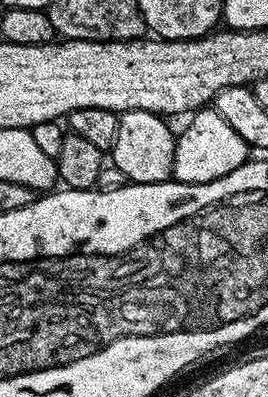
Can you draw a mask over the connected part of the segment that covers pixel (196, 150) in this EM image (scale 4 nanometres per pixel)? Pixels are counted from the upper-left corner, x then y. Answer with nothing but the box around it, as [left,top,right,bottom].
[172,107,250,185]

